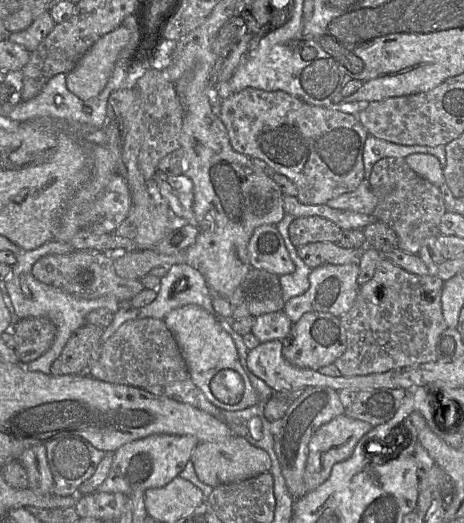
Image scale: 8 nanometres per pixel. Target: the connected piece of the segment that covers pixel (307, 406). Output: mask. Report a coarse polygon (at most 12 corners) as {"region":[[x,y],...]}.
{"region":[[305,388],[282,417],[274,450],[294,499],[307,493],[308,444],[344,413],[338,391]]}

